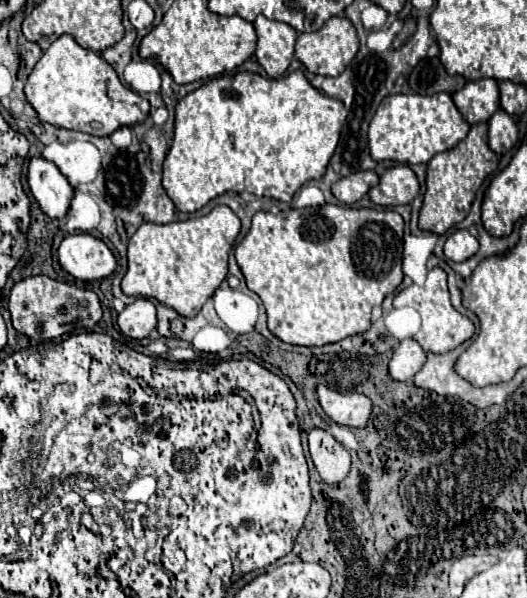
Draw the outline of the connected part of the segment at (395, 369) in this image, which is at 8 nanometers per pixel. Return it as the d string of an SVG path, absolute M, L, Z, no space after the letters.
M413 338L401 340L389 362L389 376L393 380L407 382L423 368L425 360L427 360L425 350Z

